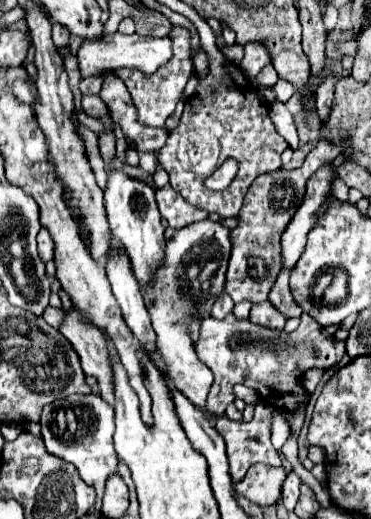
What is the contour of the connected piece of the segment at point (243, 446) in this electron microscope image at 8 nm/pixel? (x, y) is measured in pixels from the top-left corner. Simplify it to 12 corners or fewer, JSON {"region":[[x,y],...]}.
{"region":[[256,406],[250,422],[216,420],[230,474],[250,466],[282,466],[270,442],[272,406]]}

